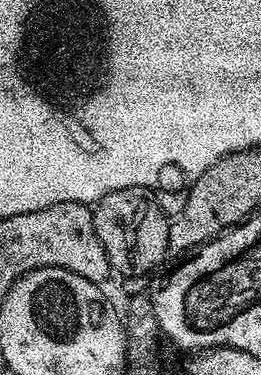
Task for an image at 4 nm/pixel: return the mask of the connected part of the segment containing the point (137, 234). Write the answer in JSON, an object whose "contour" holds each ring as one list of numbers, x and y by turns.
{"contour":[[135,186,125,190,115,190,110,192,99,202,95,203,92,210,92,223,94,232,98,232,98,240,102,242,102,248,106,248,108,265,113,271,116,270,124,278,139,279,140,274,148,274,160,261,163,260,164,254,169,253,168,248,168,227,170,219,164,215,158,208,156,199,151,189]]}

